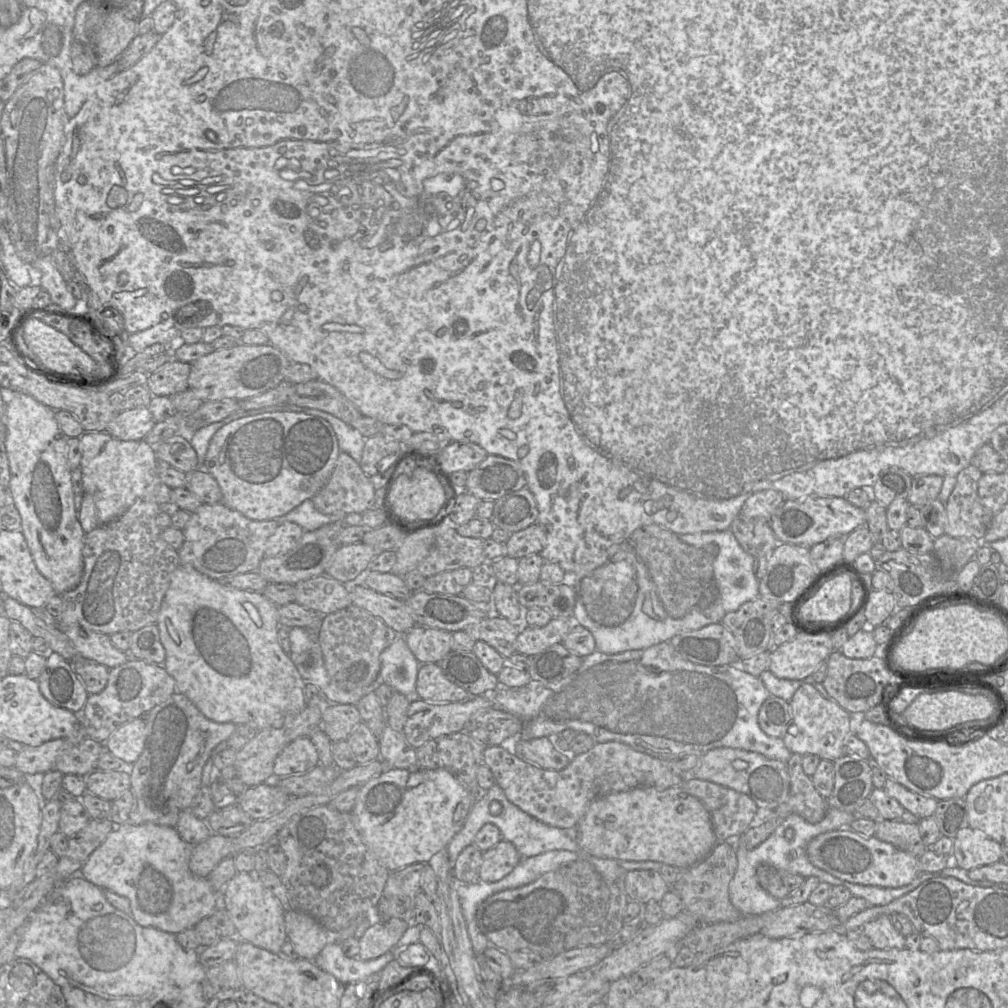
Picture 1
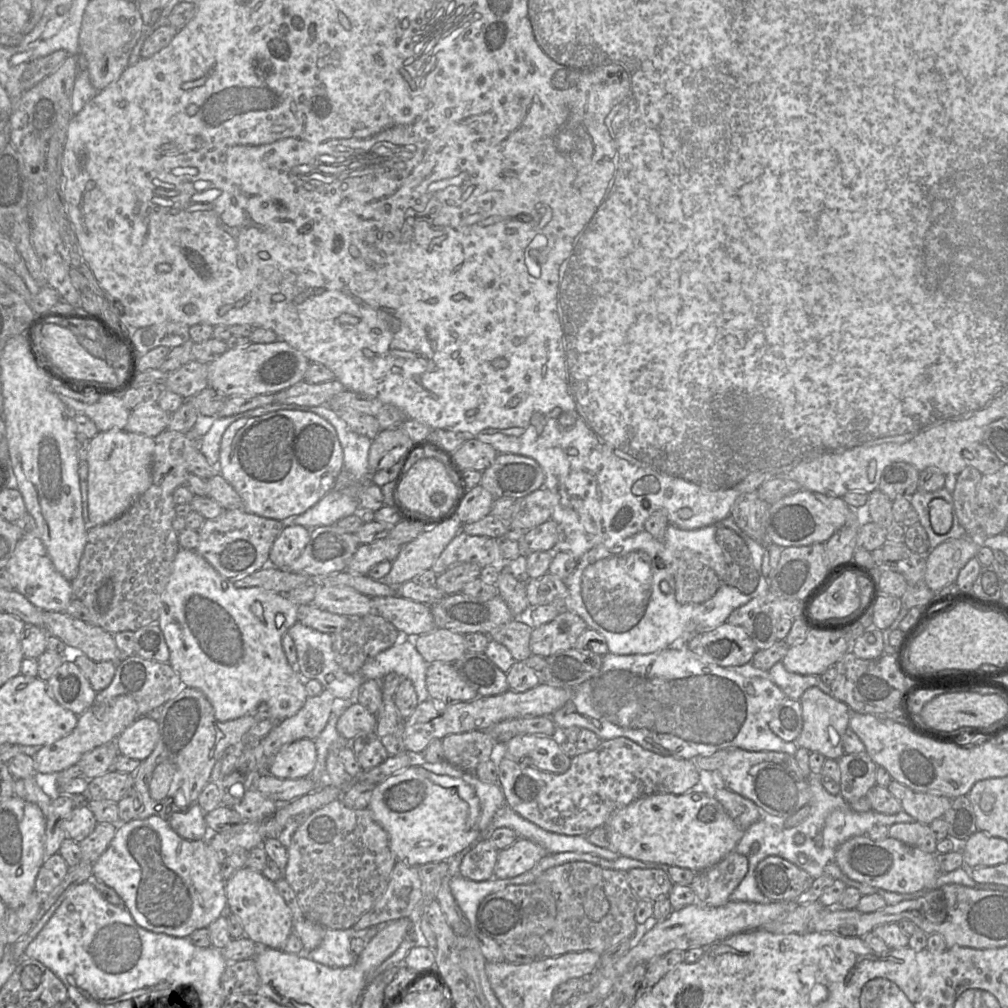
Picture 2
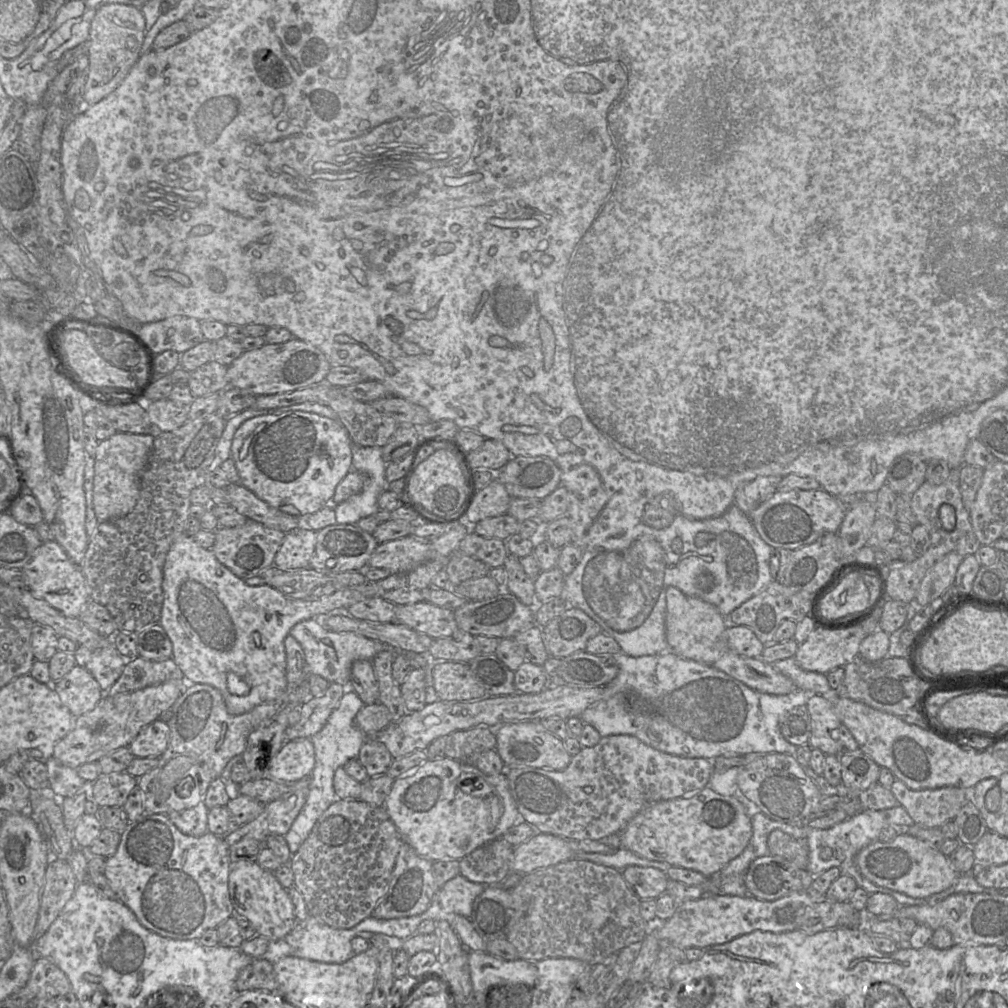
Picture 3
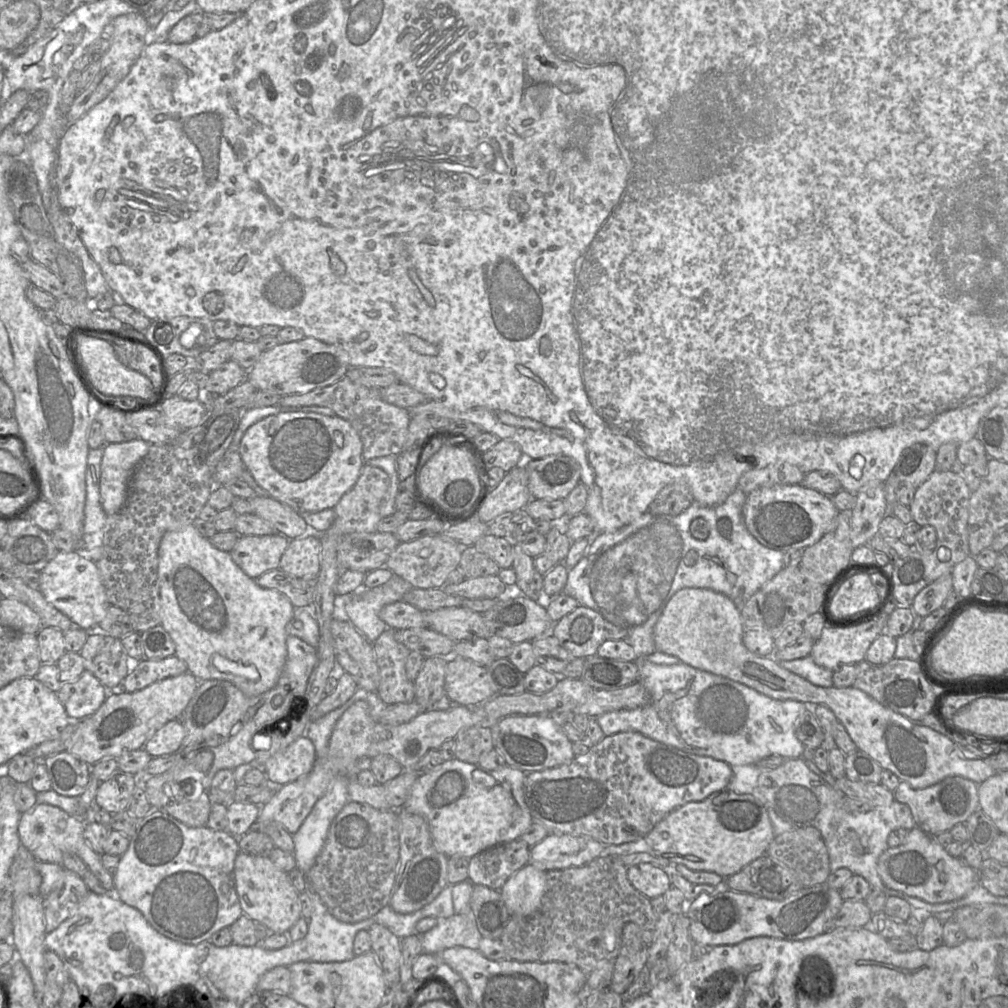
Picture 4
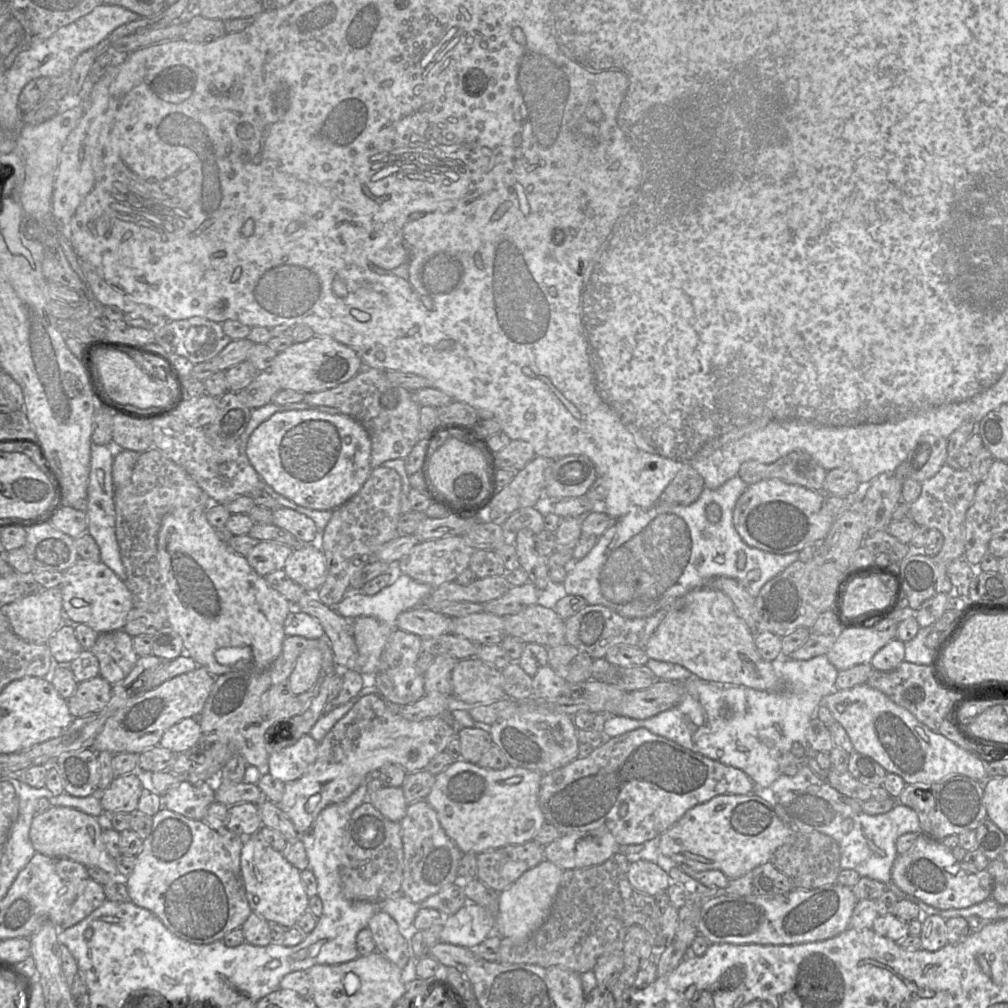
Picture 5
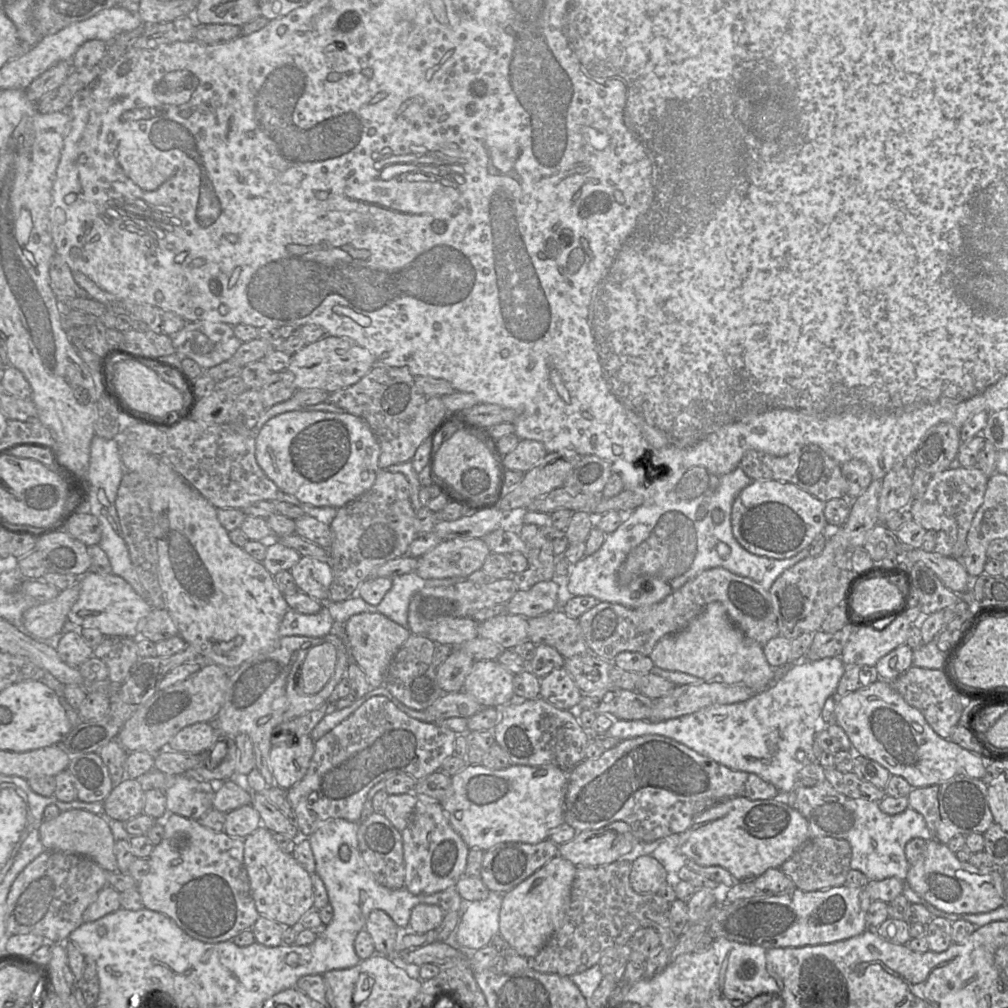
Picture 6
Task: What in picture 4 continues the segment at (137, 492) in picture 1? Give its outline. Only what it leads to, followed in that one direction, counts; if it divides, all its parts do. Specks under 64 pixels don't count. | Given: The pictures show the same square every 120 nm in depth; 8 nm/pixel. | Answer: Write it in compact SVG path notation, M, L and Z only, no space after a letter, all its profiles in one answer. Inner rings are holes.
M136 438L122 443L107 443L103 449L100 465L100 496L105 513L110 516L120 511L127 499L131 476L140 461L147 455L150 443Z

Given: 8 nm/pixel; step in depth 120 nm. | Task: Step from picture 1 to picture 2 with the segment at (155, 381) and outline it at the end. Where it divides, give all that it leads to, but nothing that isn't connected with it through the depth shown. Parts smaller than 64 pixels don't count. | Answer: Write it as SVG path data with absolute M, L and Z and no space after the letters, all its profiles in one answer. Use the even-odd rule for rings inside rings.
M192 360L176 370L169 371L163 386L185 400L189 399L209 387L208 364Z

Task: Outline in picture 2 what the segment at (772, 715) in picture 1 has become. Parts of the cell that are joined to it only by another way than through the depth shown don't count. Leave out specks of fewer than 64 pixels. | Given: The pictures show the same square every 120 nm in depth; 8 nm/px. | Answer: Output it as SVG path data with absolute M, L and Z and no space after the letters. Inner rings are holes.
M785 698L773 710L769 727L787 742L794 742L803 729L802 706L799 700Z

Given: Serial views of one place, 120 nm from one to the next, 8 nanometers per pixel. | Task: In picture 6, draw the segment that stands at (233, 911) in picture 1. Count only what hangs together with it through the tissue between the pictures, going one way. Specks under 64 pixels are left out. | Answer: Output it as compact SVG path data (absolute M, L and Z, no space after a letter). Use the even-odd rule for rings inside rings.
M264 826L242 842L242 862L257 912L283 927L295 926L313 909L313 887L309 873L293 858L292 853L280 849L273 833Z

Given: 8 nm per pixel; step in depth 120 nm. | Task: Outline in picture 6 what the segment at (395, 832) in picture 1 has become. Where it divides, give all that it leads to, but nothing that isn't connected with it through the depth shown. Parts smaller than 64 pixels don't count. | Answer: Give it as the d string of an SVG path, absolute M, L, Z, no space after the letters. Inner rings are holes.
M468 764L451 777L452 784L447 797L439 802L447 812L452 828L461 836L469 849L487 851L504 842L536 844L547 839L552 829L565 823L564 802L570 771L553 765L512 764L504 769L490 769L483 764Z

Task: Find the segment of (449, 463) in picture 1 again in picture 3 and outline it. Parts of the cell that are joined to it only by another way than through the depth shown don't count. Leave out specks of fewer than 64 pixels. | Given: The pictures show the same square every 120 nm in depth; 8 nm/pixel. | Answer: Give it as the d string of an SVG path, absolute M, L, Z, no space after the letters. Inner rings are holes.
M486 439L482 445L471 452L465 452L468 466L475 469L500 470L511 459L511 452L496 439Z

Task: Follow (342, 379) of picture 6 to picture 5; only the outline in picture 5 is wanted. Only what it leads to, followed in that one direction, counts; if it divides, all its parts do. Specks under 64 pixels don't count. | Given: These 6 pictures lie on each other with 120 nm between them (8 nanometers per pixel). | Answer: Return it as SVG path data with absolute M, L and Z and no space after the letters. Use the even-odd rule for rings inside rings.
M315 335L304 342L294 342L277 353L266 370L276 378L280 389L311 393L334 388L350 380L362 368L361 358L354 349L328 335Z

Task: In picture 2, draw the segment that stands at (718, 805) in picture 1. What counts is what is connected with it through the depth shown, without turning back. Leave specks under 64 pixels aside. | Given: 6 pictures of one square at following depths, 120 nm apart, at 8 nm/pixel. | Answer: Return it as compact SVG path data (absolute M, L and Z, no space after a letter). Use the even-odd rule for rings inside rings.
M728 788L718 789L714 797L723 805L729 816L742 829L747 830L759 819L758 806Z

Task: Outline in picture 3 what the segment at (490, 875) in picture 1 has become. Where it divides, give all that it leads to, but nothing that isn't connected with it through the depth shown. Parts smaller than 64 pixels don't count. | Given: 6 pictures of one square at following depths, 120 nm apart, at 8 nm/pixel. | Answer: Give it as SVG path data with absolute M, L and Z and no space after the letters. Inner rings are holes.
M535 833L528 841L514 847L511 872L521 875L574 859L577 841L560 836Z

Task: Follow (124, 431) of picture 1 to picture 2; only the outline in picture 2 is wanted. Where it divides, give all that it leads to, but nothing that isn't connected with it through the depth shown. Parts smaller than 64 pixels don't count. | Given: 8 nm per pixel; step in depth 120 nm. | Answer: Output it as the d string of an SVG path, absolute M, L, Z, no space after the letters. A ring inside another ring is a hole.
M158 404L139 405L130 411L125 430L154 438L167 430L170 418Z

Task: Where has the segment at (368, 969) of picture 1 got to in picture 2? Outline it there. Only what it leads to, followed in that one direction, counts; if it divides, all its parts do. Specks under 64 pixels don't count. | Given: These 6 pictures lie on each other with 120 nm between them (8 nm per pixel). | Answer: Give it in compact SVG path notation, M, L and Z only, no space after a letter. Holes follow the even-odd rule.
M352 927L344 930L325 929L321 944L308 956L315 962L333 968L343 968L354 964L356 958L350 951L350 941L354 938Z

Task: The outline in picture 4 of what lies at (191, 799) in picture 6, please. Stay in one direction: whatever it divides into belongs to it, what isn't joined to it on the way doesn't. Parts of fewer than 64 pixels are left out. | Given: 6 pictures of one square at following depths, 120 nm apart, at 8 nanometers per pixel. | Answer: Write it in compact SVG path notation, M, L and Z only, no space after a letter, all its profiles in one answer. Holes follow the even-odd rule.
M205 791L195 801L170 800L163 809L170 816L189 827L204 827L208 822L212 804L208 791Z

